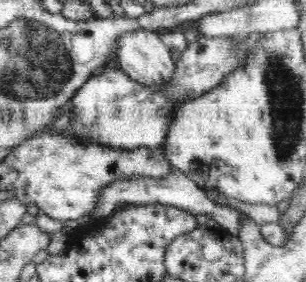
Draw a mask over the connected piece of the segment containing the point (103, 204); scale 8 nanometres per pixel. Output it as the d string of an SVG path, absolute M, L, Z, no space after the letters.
M174 169L172 177L156 177L156 179L153 177L130 177L110 183L108 187L102 189L96 211L91 216L96 219L108 217L113 213L115 207L122 202L138 205L161 203L162 205L173 205L178 209L190 212L192 215L204 214L209 219L214 219L220 228L228 230L233 236L238 236L240 227L242 227L242 212L240 210L212 202L205 190L200 189L194 181L188 179L178 169Z

